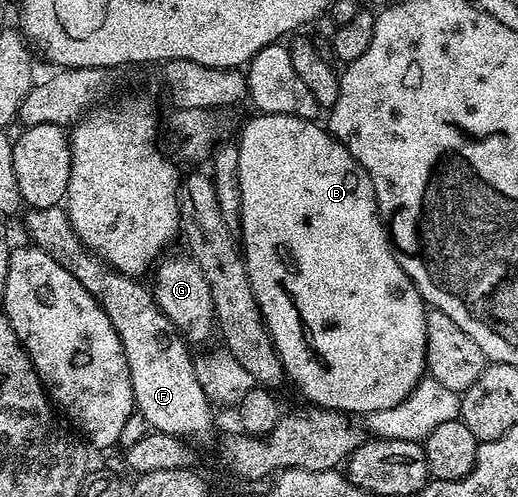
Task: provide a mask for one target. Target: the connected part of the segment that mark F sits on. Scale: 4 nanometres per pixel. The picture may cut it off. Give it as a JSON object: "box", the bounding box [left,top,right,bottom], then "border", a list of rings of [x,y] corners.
{"box":[24,206,213,439],"border":[[[64,206],[42,211],[29,209],[24,212],[24,215],[25,231],[33,238],[30,239],[32,246],[38,247],[40,251],[46,251],[51,258],[59,261],[59,265],[63,265],[63,269],[67,269],[67,273],[71,273],[71,277],[75,277],[79,281],[79,285],[83,285],[83,289],[87,289],[87,293],[91,293],[91,297],[95,297],[95,301],[103,309],[103,313],[107,313],[111,325],[115,325],[115,333],[119,333],[119,341],[123,345],[124,356],[127,357],[128,372],[131,373],[133,401],[138,414],[147,420],[152,430],[165,432],[168,435],[192,439],[191,437],[205,434],[213,423],[212,404],[209,403],[201,385],[195,379],[193,358],[191,351],[188,351],[190,348],[186,340],[159,309],[157,302],[153,299],[152,290],[146,284],[144,287],[136,278],[113,270],[98,255],[94,255],[92,251],[86,249],[79,241],[75,229],[71,229],[69,214],[66,213]]]}

